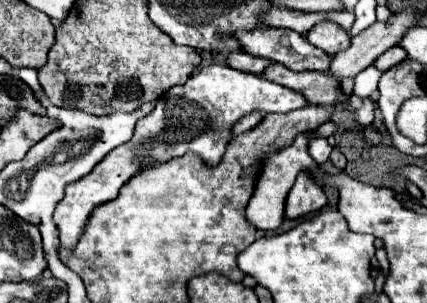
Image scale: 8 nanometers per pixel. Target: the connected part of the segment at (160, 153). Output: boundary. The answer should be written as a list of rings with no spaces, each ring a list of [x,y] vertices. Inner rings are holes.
[[[207,66],[199,74],[191,76],[185,84],[173,86],[159,100],[155,110],[141,118],[135,126],[133,138],[115,150],[111,150],[89,176],[69,184],[65,188],[63,200],[53,212],[53,222],[59,230],[61,248],[73,250],[79,242],[93,208],[117,198],[123,184],[127,184],[137,172],[145,168],[155,168],[159,162],[169,162],[177,156],[193,152],[211,168],[217,166],[225,154],[227,144],[233,140],[233,126],[251,112],[291,112],[303,108],[307,102],[299,92],[293,92],[281,84],[263,80],[257,74],[247,74],[233,70],[229,66]],[[207,124],[207,128],[203,126]]]

